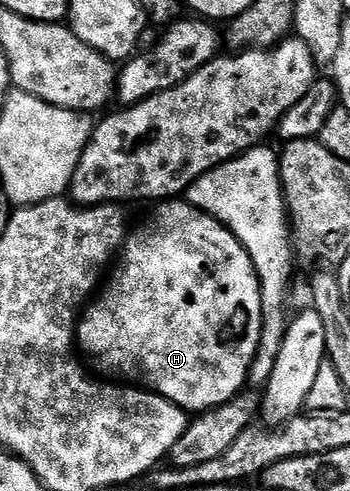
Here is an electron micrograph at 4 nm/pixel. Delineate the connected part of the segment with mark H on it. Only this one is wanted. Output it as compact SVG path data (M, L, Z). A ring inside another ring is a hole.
M168 199L156 204L154 209L155 214L144 225L139 225L136 229L134 226L128 232L127 239L123 242L123 248L118 254L117 264L114 266L115 274L111 278L109 278L110 276L106 278L101 292L82 310L77 321L77 349L85 361L85 356L87 356L86 364L100 378L114 379L119 383L130 383L132 386L158 393L159 396L164 397L167 401L172 401L180 409L198 415L206 413L208 409L216 409L218 405L223 405L229 399L238 397L248 384L251 376L251 364L255 358L263 330L259 277L255 273L255 268L245 247L215 217L210 217L208 213L202 213L196 205L186 199Z

